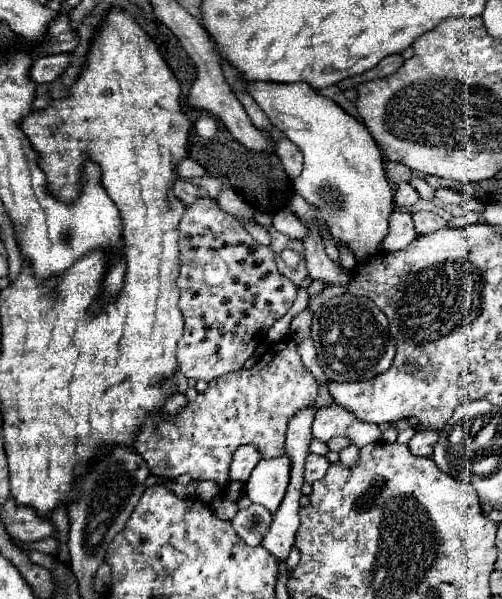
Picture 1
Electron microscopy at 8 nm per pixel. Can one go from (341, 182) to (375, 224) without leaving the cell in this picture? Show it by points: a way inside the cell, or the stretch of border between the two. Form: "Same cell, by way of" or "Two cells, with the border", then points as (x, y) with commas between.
Same cell, by way of (373, 209)

